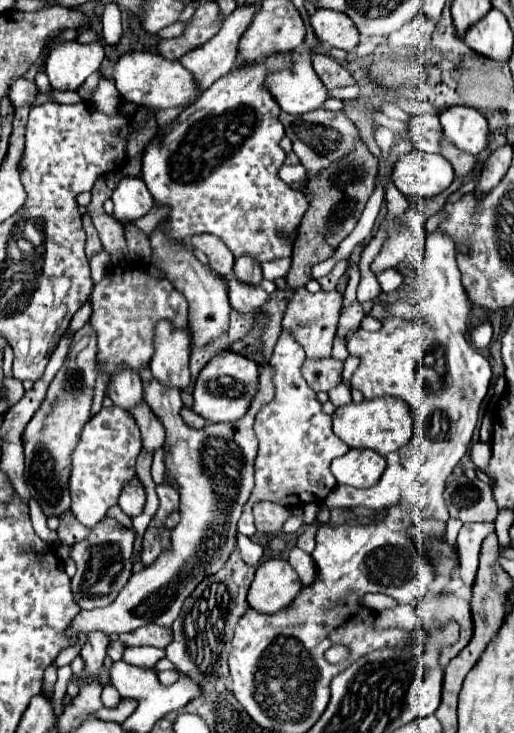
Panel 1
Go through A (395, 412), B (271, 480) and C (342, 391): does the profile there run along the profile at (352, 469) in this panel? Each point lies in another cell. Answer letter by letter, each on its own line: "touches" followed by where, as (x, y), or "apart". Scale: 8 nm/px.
A: touches (369, 448)
B: touches (331, 463)
C: apart

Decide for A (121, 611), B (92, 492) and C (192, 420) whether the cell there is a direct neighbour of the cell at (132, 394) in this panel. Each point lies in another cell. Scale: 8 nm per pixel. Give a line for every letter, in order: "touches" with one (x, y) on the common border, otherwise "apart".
A: touches (143, 392)
B: touches (122, 408)
C: apart

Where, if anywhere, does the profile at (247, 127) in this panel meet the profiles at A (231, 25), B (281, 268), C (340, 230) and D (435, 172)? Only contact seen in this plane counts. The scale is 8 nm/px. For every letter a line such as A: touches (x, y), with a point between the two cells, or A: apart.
A: touches (218, 78)
B: touches (275, 259)
C: touches (305, 213)
D: apart

